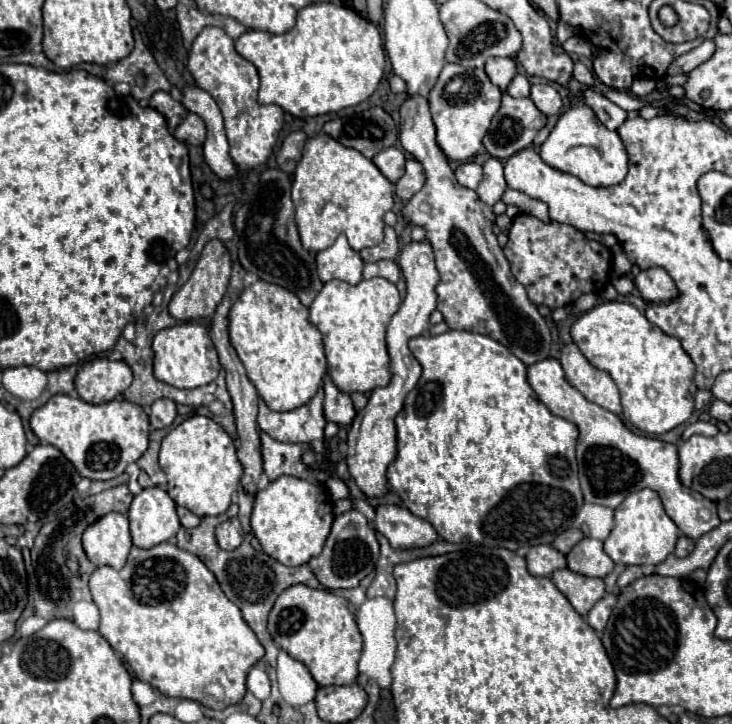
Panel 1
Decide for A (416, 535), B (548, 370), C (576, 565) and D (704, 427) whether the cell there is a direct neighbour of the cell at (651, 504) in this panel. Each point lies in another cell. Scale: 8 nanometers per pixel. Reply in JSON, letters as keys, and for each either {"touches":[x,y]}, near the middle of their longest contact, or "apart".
{"A":"apart","B":{"touches":[661,502]},"C":{"touches":[607,553]},"D":"apart"}

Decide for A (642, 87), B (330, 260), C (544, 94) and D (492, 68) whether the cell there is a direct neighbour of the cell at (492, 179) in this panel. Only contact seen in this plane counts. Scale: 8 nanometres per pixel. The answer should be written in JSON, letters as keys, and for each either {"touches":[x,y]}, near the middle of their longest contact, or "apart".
{"A":"apart","B":"apart","C":"apart","D":"apart"}

